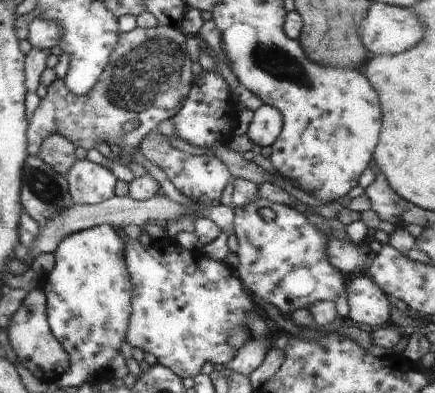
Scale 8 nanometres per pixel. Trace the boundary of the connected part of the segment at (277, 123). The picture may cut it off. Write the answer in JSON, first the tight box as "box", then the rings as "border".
{"box":[242,104,283,147],"border":[[[262,104],[255,112],[248,127],[242,129],[250,141],[260,147],[270,147],[280,135],[283,117],[280,111],[271,105]]]}

